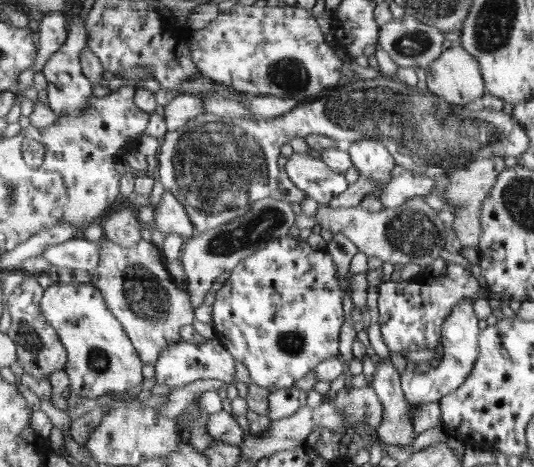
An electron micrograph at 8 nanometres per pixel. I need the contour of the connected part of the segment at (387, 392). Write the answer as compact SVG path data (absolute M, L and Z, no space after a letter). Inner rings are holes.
M390 358L389 362L379 360L376 364L371 386L378 393L384 408L383 422L377 430L379 438L385 444L410 448L417 436L411 416L412 404L402 388L401 373Z

